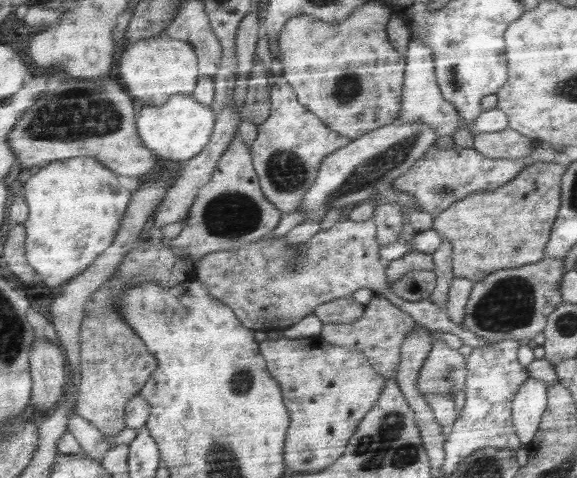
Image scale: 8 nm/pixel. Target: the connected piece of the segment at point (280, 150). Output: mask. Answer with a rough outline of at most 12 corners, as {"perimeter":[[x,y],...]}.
{"perimeter":[[282,75],[251,147],[263,194],[300,208],[322,159],[351,139]]}

